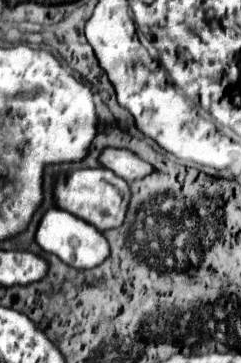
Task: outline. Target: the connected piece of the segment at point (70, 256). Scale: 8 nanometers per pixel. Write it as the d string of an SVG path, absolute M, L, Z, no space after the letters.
M48 209L38 225L36 231L36 243L46 251L46 253L54 253L58 255L64 263L68 263L74 269L94 269L98 267L102 261L106 261L106 257L110 255L110 247L106 237L94 229L94 225L88 225L86 221L74 217L72 213L66 213L62 209Z

